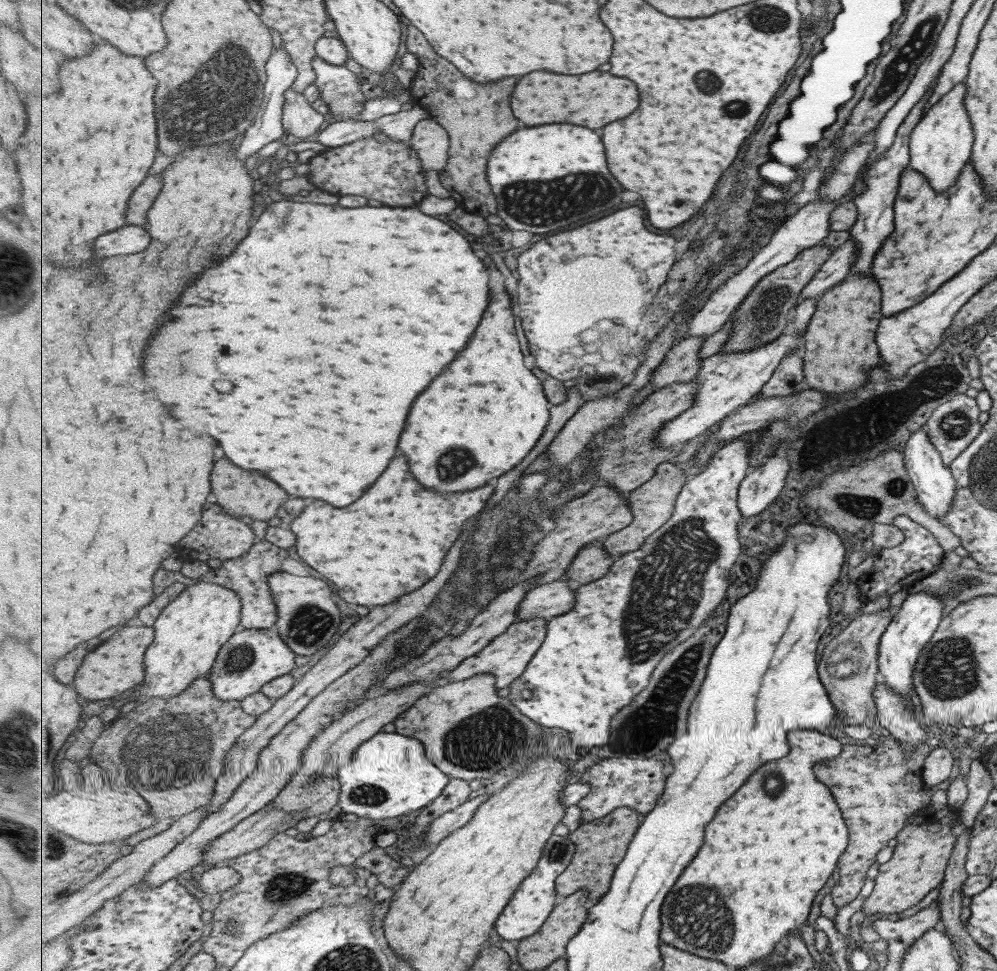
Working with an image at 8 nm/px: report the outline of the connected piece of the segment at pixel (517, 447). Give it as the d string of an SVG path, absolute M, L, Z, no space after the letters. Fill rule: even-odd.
M507 292L493 296L475 340L471 340L447 372L435 378L435 384L431 384L431 388L415 400L415 408L411 408L411 420L407 420L407 432L403 432L399 448L407 460L411 460L411 472L415 472L415 478L425 488L437 492L469 492L483 488L493 478L499 478L521 464L537 446L550 423L552 404L542 381L525 366L523 358L511 296Z

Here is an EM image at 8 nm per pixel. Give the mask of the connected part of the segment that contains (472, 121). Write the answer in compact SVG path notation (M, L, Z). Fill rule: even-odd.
M413 24L406 27L403 47L403 50L413 53L419 61L409 87L413 96L412 104L430 110L431 118L438 120L450 132L450 159L440 171L443 186L450 190L457 204L465 210L484 216L498 215L498 196L491 187L487 164L497 144L525 126L519 118L515 118L511 108L511 98L519 78L507 78L497 84L479 84L469 80L449 60L437 54L423 32Z

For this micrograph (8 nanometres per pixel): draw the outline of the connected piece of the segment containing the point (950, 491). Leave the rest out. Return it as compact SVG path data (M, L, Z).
M923 427L911 432L911 436L907 438L901 454L901 465L904 468L905 476L912 482L923 512L934 519L945 516L949 512L953 496L955 496L955 479L951 476L948 468L943 467L941 458L928 440Z

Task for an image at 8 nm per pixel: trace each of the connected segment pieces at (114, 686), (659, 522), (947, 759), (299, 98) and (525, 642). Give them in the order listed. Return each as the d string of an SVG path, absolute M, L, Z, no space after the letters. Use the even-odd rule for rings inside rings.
M129 626L119 630L109 642L105 642L101 648L91 652L83 666L77 672L74 682L79 694L86 700L105 700L115 698L133 686L139 686L147 680L145 672L145 652L155 640L155 627Z
M672 462L664 463L657 469L655 476L649 482L630 493L625 493L629 497L629 505L633 509L634 519L627 528L619 533L610 534L602 541L603 547L609 551L609 554L617 559L631 551L640 549L646 543L647 538L650 538L666 522L669 522L671 516L674 515L679 494L689 478L685 470L682 470L679 466L675 466Z
M932 747L921 765L923 784L927 789L944 781L955 772L956 755L949 747Z
M289 88L285 92L283 124L286 131L303 140L313 139L325 124L325 116L319 114L304 93Z
M533 617L533 619L517 621L507 628L507 632L497 636L495 640L491 640L491 644L481 652L465 658L457 668L449 671L447 678L451 679L451 682L462 681L478 674L491 673L497 677L498 688L510 687L515 680L524 674L527 667L530 666L531 660L538 654L539 648L547 638L547 630L549 630L548 618Z

